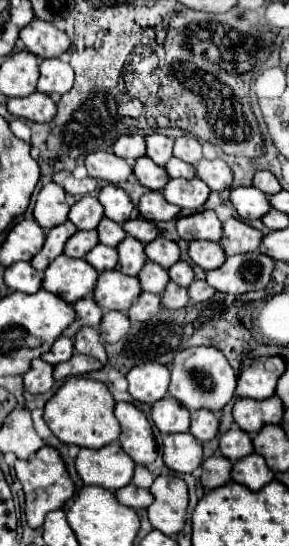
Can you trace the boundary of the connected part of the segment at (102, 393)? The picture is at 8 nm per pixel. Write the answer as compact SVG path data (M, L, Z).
M70 377L46 403L44 421L62 443L100 449L116 441L120 435L120 425L114 417L112 403L114 403L112 393L104 383L94 379L84 379L84 377Z

